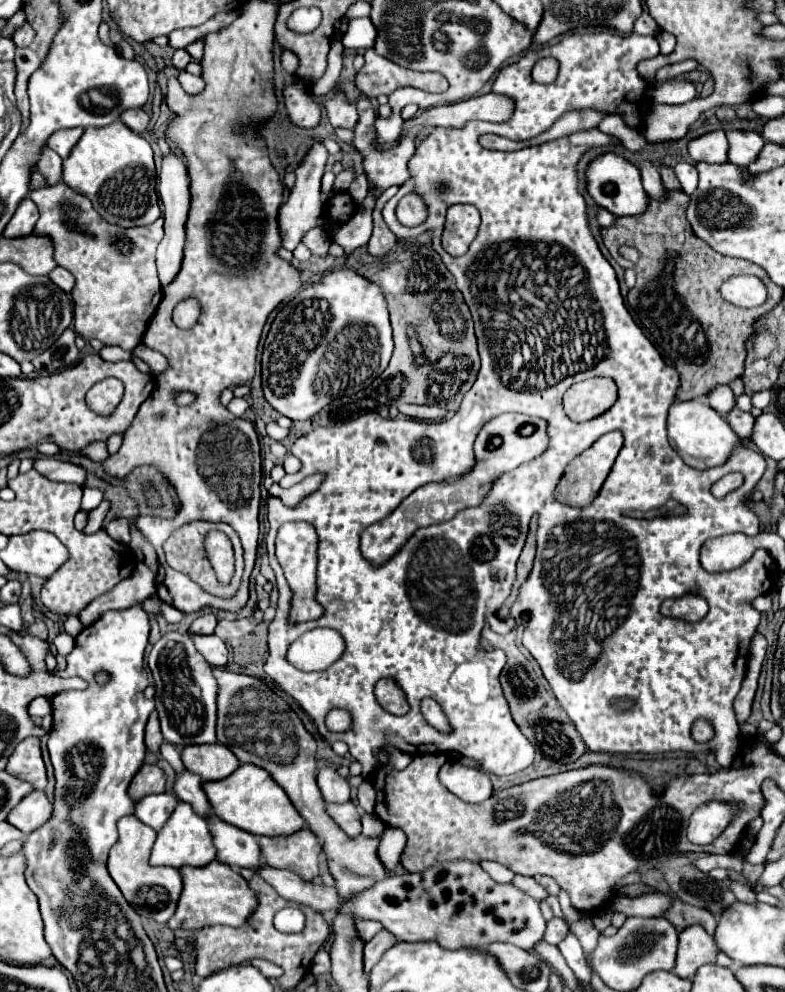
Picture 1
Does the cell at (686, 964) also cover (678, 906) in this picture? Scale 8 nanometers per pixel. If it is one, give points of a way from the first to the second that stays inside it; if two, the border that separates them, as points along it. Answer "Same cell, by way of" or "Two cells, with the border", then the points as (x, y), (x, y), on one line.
Two cells, with the border (678, 933), (681, 933), (683, 930), (685, 930), (685, 928), (688, 928), (689, 926), (699, 925), (702, 926), (710, 935), (713, 935)

